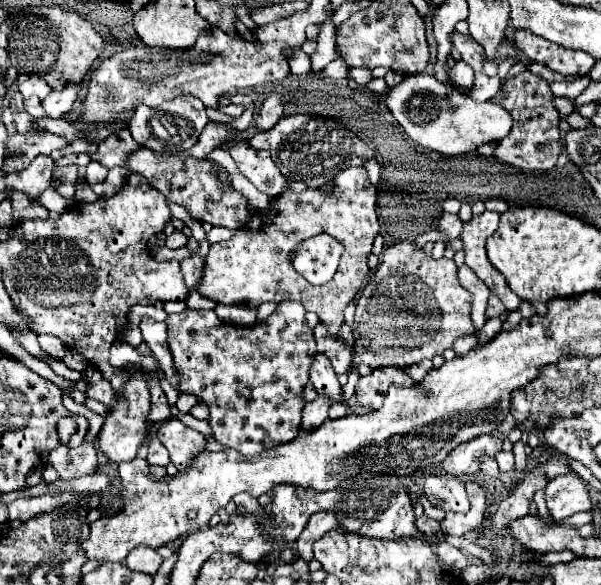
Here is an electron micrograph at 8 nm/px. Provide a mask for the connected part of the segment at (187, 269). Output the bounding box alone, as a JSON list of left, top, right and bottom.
[180,255,204,293]

